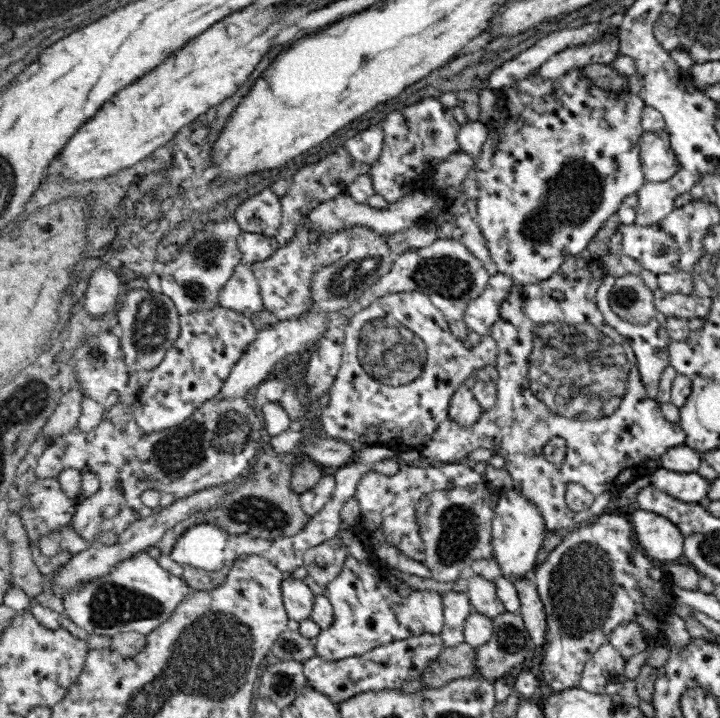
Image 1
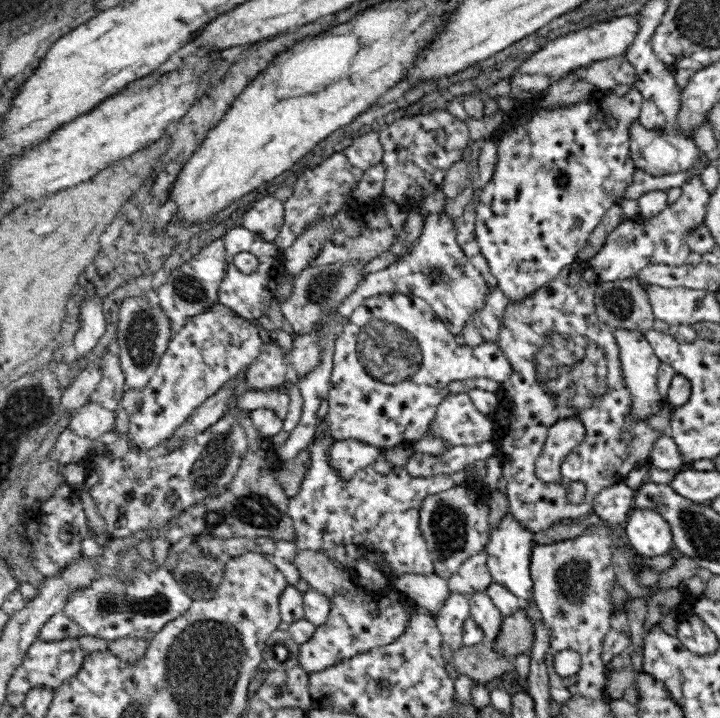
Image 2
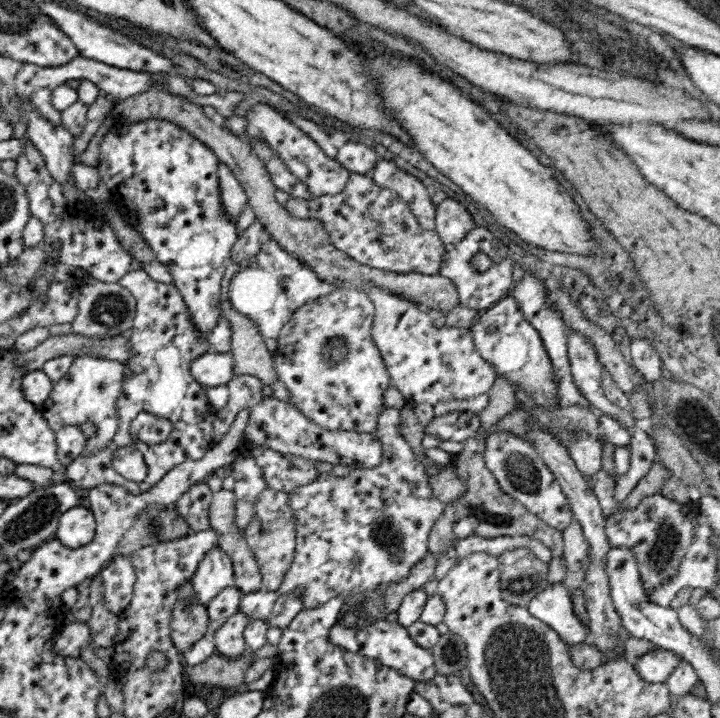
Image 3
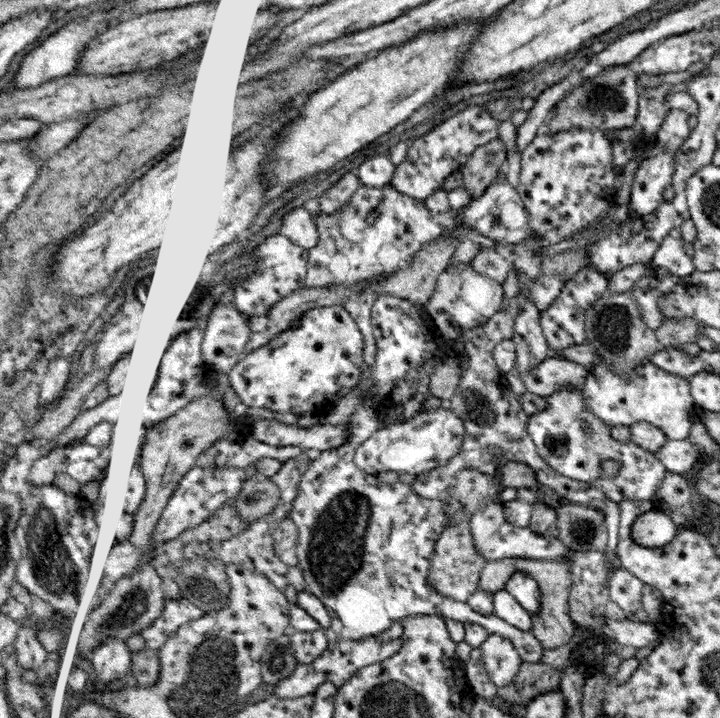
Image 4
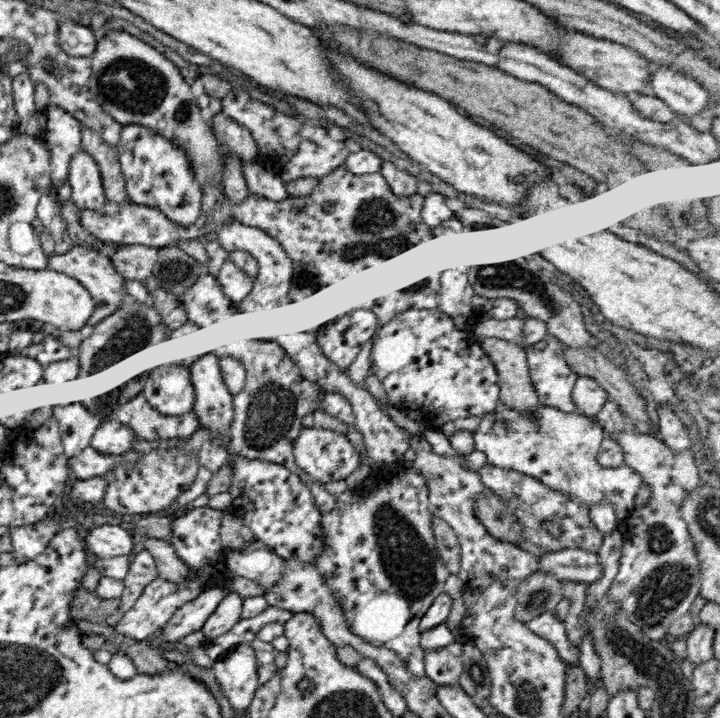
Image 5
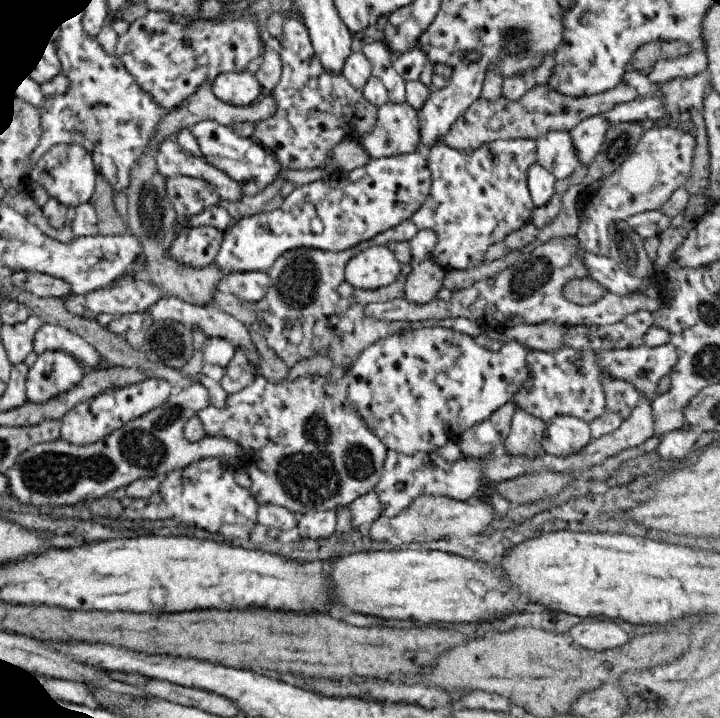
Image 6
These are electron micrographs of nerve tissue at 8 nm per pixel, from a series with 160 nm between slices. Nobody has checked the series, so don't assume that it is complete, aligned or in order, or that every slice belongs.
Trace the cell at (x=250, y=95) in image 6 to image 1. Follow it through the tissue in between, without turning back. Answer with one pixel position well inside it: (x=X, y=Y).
(x=658, y=535)

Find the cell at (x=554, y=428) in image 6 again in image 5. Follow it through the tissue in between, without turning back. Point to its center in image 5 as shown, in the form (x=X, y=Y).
(x=587, y=396)

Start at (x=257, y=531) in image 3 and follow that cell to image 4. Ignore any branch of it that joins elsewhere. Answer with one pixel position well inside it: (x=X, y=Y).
(x=456, y=568)

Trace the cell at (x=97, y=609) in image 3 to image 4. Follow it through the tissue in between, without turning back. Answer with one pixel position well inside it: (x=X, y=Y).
(x=626, y=589)

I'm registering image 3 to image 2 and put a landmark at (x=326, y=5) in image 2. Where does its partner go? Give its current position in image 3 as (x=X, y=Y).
(x=393, y=5)

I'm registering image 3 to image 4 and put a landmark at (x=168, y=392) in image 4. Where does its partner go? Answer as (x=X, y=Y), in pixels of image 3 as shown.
(x=563, y=389)

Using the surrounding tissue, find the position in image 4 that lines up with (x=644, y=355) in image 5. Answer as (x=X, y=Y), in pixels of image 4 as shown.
(x=71, y=340)

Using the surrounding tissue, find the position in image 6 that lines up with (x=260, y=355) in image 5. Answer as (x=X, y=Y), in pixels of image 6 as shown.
(x=261, y=324)

